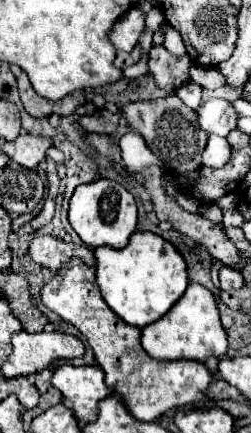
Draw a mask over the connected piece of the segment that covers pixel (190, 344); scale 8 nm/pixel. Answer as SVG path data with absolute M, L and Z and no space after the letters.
M189 283L185 295L163 315L161 321L143 327L141 345L153 359L205 361L207 357L223 357L227 353L227 333L221 327L213 293L203 285Z

